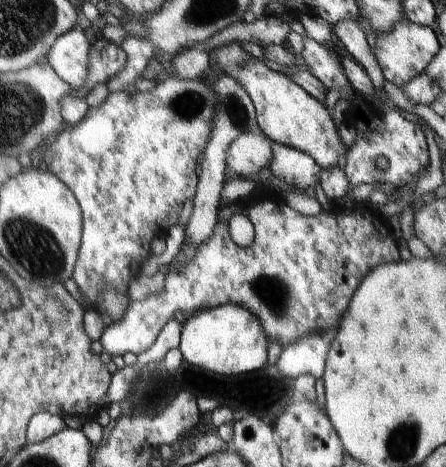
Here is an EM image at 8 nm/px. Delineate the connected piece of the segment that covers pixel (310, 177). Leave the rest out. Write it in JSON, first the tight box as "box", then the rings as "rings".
{"box":[259,132,322,192],"rings":[[[260,132],[259,135],[265,137],[271,145],[272,161],[270,162],[269,169],[274,176],[283,180],[283,182],[286,182],[288,186],[297,186],[301,192],[307,190],[309,186],[318,189],[322,168],[317,164],[317,162],[315,162],[315,160],[313,160],[313,158],[300,150],[271,141],[267,136],[265,136],[265,134],[263,134],[263,132]]]}

